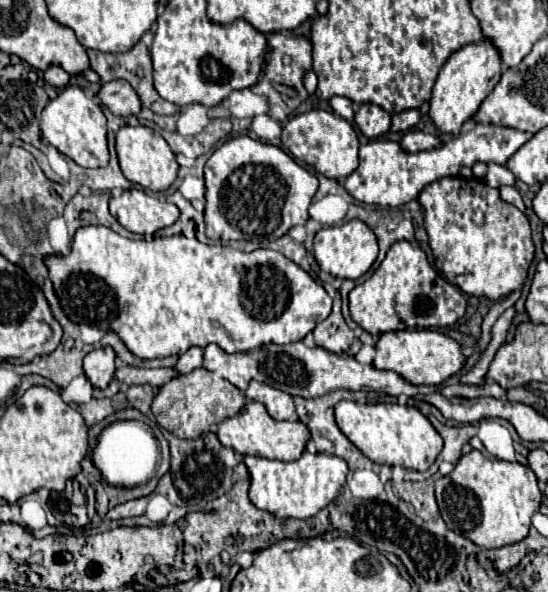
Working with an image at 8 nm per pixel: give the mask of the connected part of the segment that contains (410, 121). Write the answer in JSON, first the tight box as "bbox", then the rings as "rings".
{"bbox":[392,109,420,131],"rings":[[[408,109],[408,111],[402,111],[400,115],[394,115],[392,117],[392,131],[408,131],[412,129],[420,119],[420,113],[416,109]]]}

